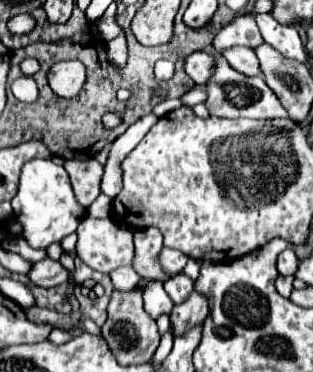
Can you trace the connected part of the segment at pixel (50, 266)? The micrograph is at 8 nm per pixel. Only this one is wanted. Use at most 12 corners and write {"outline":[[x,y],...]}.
{"outline":[[36,262],[28,276],[38,286],[56,286],[68,280],[60,262]]}

